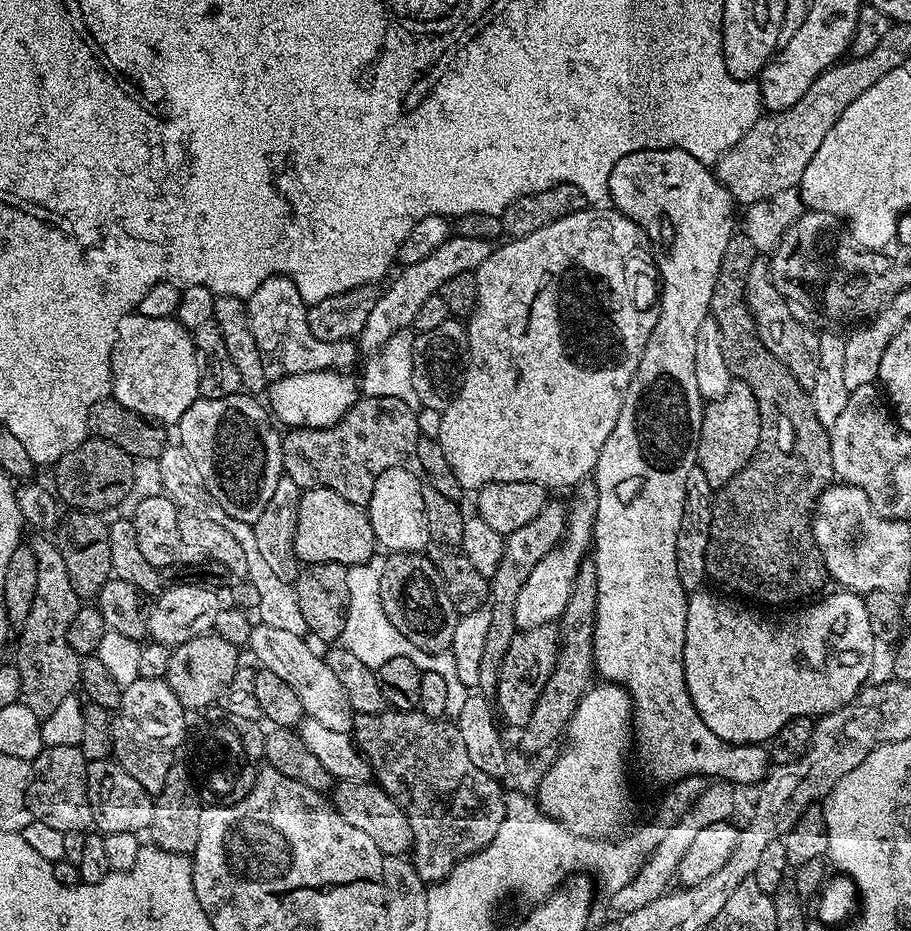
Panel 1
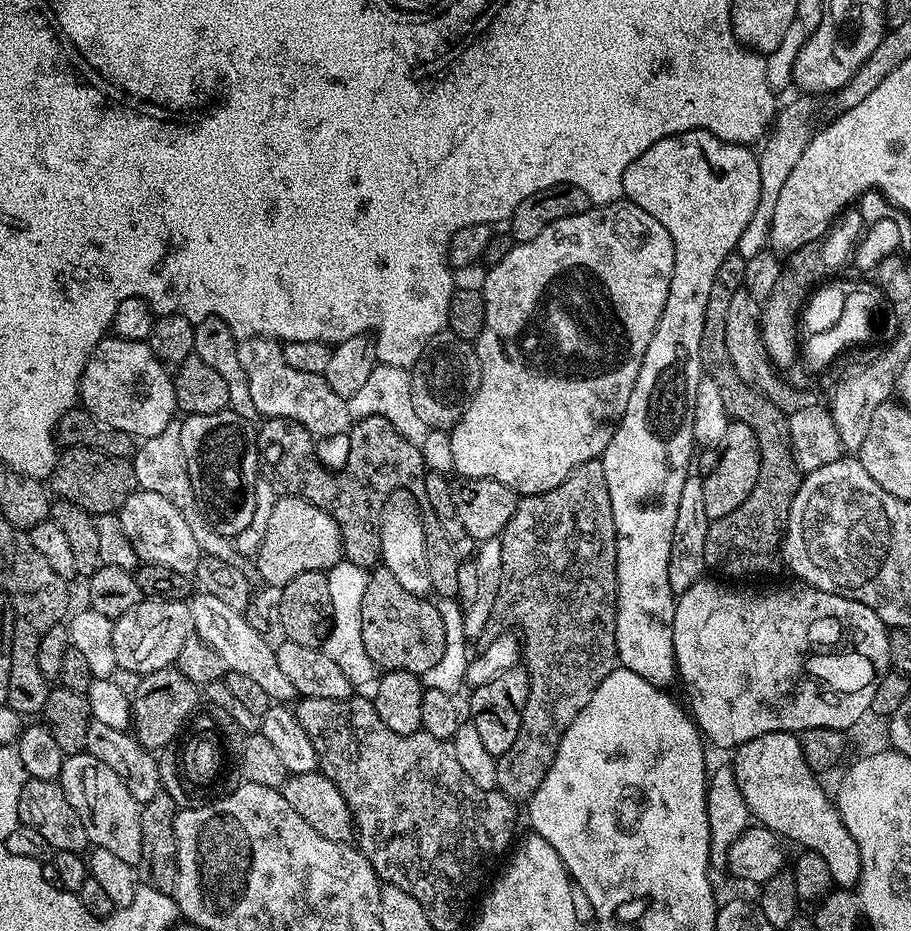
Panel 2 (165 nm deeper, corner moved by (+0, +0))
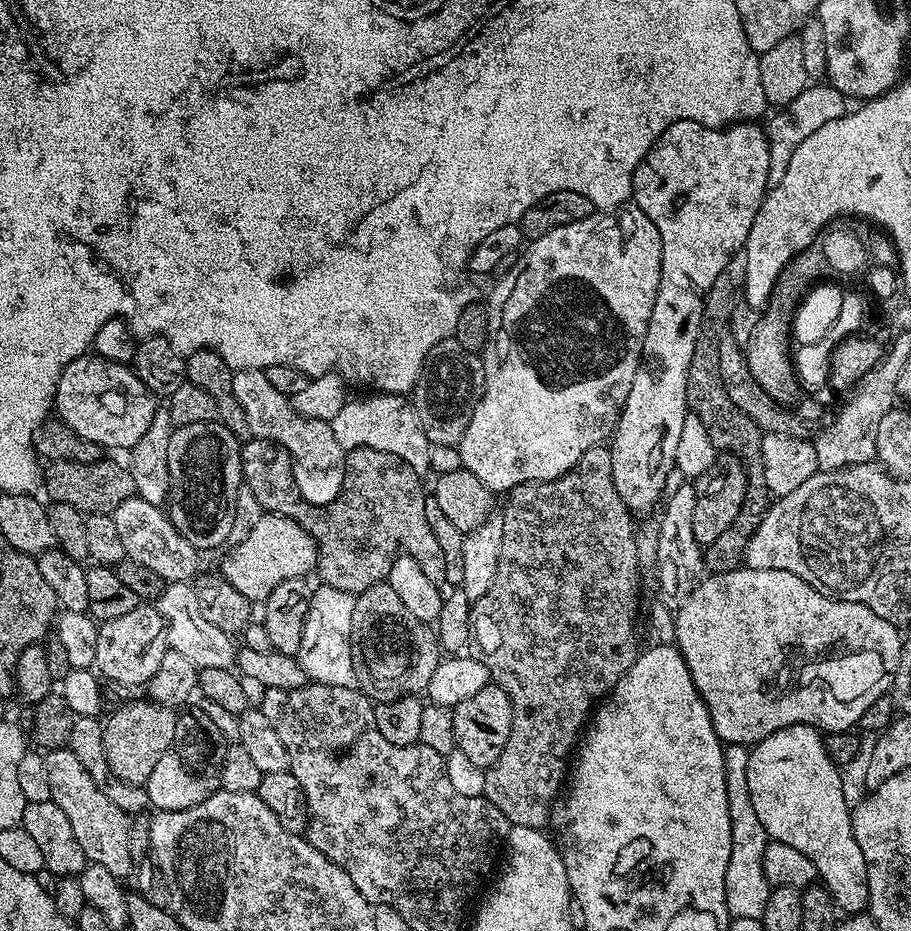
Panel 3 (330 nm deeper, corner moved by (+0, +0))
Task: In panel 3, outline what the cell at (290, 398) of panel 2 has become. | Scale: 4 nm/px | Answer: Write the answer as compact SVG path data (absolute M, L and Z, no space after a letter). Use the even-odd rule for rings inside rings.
M241 368L233 371L232 385L234 398L238 398L238 406L242 406L242 414L246 414L246 426L250 426L253 437L258 440L273 440L287 450L293 462L293 478L301 497L306 502L326 505L338 498L343 484L343 462L346 450L338 446L338 438L334 438L334 430L327 420L305 420L292 409L289 397L279 393L270 384L266 374L259 368Z

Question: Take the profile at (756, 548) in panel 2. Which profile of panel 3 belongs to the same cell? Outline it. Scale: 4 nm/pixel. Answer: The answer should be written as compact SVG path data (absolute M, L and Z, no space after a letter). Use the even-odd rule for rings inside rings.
M737 254L729 260L726 270L722 270L722 274L714 278L714 286L710 286L706 294L702 322L698 330L698 342L694 342L694 358L690 358L688 371L688 406L691 415L700 419L704 433L714 447L725 453L735 454L743 460L748 476L746 502L742 502L742 510L738 510L738 518L734 518L734 522L730 522L730 527L703 549L704 566L709 573L729 572L731 568L741 563L744 547L750 542L754 530L758 530L765 512L770 507L770 497L765 486L765 468L762 466L763 433L756 423L750 422L750 418L734 406L734 402L730 402L722 386L716 361L716 348L720 344L720 335L729 327L728 323L736 312L736 296L738 300L738 289L743 283L744 258L743 255Z

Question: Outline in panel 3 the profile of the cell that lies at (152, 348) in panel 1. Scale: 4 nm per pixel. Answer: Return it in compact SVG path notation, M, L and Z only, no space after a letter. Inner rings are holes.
M85 354L70 362L56 383L55 415L74 434L94 442L101 450L131 450L134 442L146 434L146 426L150 426L157 407L157 397L142 386L129 365L110 362L95 354Z

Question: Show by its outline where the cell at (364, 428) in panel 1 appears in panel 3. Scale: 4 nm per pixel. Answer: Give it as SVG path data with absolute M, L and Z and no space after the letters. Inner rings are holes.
M251 439L247 441L241 447L240 460L244 464L244 479L243 483L250 486L250 490L254 490L254 498L259 502L261 509L265 513L275 514L278 516L289 516L290 519L298 522L300 526L307 532L312 533L316 537L316 566L315 571L320 572L320 580L323 583L329 584L334 590L344 590L353 594L359 594L365 592L370 586L379 584L385 581L388 577L390 566L397 559L399 555L412 556L414 562L418 562L418 566L422 566L422 570L426 573L426 578L430 578L430 582L434 582L438 586L444 586L448 584L446 578L446 557L442 555L442 549L438 547L438 538L434 538L434 530L430 530L430 522L426 522L426 508L425 498L427 496L426 488L423 488L423 479L417 473L416 470L405 459L399 458L396 454L389 454L386 451L376 451L373 447L358 447L352 448L347 451L346 457L343 462L343 484L340 487L338 498L334 498L334 501L326 505L316 505L306 502L301 497L301 492L297 488L297 483L293 478L293 462L287 450L280 447L273 440L258 440Z

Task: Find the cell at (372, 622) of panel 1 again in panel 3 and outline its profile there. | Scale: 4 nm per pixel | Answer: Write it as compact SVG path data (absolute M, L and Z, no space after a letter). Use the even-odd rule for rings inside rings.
M321 583L312 588L312 601L302 630L299 661L309 681L326 686L357 687L356 671L352 661L352 623L356 596L344 590L334 590Z

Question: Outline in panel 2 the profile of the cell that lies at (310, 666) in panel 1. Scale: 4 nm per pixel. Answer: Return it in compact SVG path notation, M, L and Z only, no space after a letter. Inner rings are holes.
M197 591L187 601L187 605L192 615L195 635L205 644L209 644L220 655L220 661L231 671L246 674L246 678L254 678L254 682L258 682L258 686L266 690L269 701L288 702L288 699L291 701L297 695L294 686L290 686L286 674L278 670L276 649L271 643L268 645L269 637L263 632L254 630L244 612L224 605L219 598L214 598L214 594L206 594L202 591Z

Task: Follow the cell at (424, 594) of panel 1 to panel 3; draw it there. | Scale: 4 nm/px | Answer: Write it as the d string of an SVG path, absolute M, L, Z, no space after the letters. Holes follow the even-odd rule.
M387 582L370 586L356 596L352 661L358 687L369 700L383 702L423 693L441 659L442 649L436 641L435 627L414 618Z

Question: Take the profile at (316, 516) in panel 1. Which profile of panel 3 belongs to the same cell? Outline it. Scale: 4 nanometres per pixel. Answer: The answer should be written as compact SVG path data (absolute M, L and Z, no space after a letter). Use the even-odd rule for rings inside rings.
M262 514L254 530L250 530L250 534L242 538L242 542L231 545L227 551L229 552L225 554L224 561L218 568L219 575L223 576L230 586L234 586L238 594L242 594L247 600L253 602L263 602L274 590L274 586L278 586L283 580L299 580L307 577L309 575L307 572L311 573L316 566L316 537L289 516Z

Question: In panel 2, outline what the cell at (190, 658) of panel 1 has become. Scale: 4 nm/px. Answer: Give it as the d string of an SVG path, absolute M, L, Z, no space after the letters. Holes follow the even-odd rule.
M175 666L141 675L139 680L140 685L136 688L136 696L134 692L130 700L131 727L142 747L162 750L180 735L185 727L184 719L195 710L196 703L202 700L202 696L198 691L198 685L187 680Z

